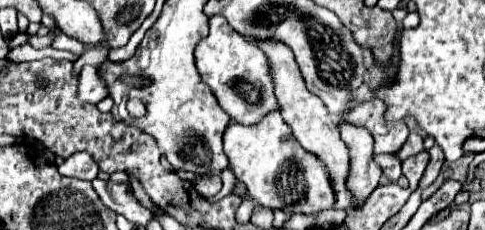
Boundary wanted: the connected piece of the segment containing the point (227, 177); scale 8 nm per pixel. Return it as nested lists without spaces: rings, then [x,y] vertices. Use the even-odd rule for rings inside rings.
[[[226,169],[226,171],[220,171],[220,179],[222,179],[222,189],[220,189],[220,197],[226,197],[228,193],[232,193],[232,185],[236,183],[236,177],[234,177],[234,173],[230,171],[230,169]]]

